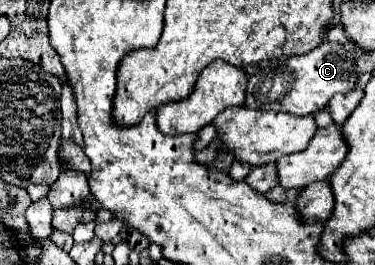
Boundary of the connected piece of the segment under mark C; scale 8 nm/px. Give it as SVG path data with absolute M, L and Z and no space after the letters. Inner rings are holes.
M323 41L313 51L291 57L285 67L279 65L275 71L259 71L257 75L251 75L245 89L245 105L251 109L285 111L299 117L313 115L323 109L335 93L355 89L357 77L355 57L341 43Z

